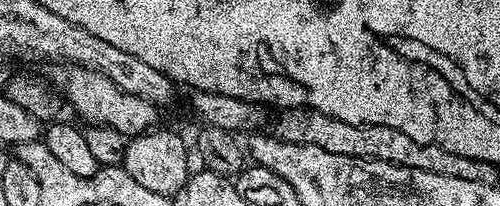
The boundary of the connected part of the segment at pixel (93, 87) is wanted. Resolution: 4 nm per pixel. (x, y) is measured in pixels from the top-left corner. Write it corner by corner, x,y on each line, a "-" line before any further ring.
66,65
58,69
54,79
53,82
60,88
65,102
69,106
71,103
87,119
85,121
87,124
111,127
127,137
140,135
143,131
151,130
157,124
154,122
160,115
159,108
132,93
124,93
124,89
120,89
120,85
116,85
108,77
104,77
104,73
93,71
87,67

